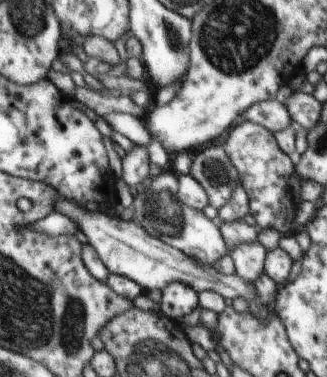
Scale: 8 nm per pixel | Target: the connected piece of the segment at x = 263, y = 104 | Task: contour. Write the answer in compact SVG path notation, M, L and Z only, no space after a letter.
M277 99L258 102L239 118L260 124L272 133L288 129L294 124L285 102L279 102Z

